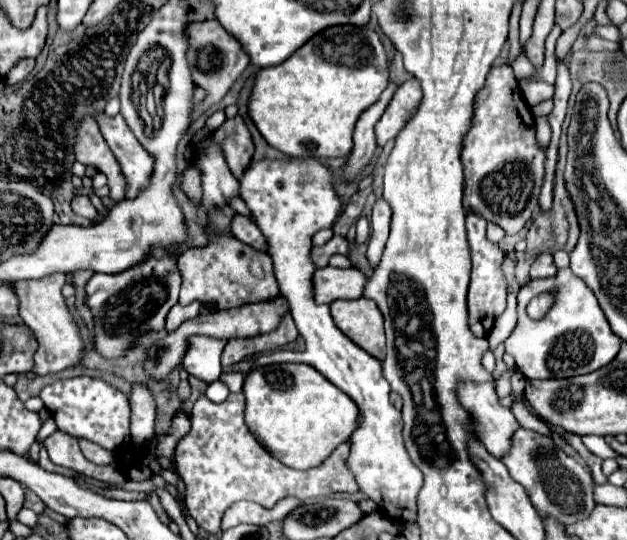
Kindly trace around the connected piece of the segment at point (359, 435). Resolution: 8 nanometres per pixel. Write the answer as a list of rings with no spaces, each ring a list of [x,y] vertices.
[[[260,159],[252,161],[238,181],[240,199],[250,209],[256,227],[268,243],[280,295],[288,301],[298,333],[306,341],[303,352],[282,349],[260,355],[252,369],[287,362],[308,363],[352,397],[362,413],[362,421],[352,435],[348,467],[360,491],[376,501],[380,511],[394,521],[396,517],[400,519],[400,515],[416,515],[416,495],[422,487],[422,473],[406,453],[402,441],[402,415],[388,399],[390,385],[382,375],[382,365],[336,327],[328,305],[318,305],[314,301],[312,277],[316,265],[310,259],[312,237],[320,229],[330,229],[342,213],[342,199],[332,185],[332,171],[320,159]]]

